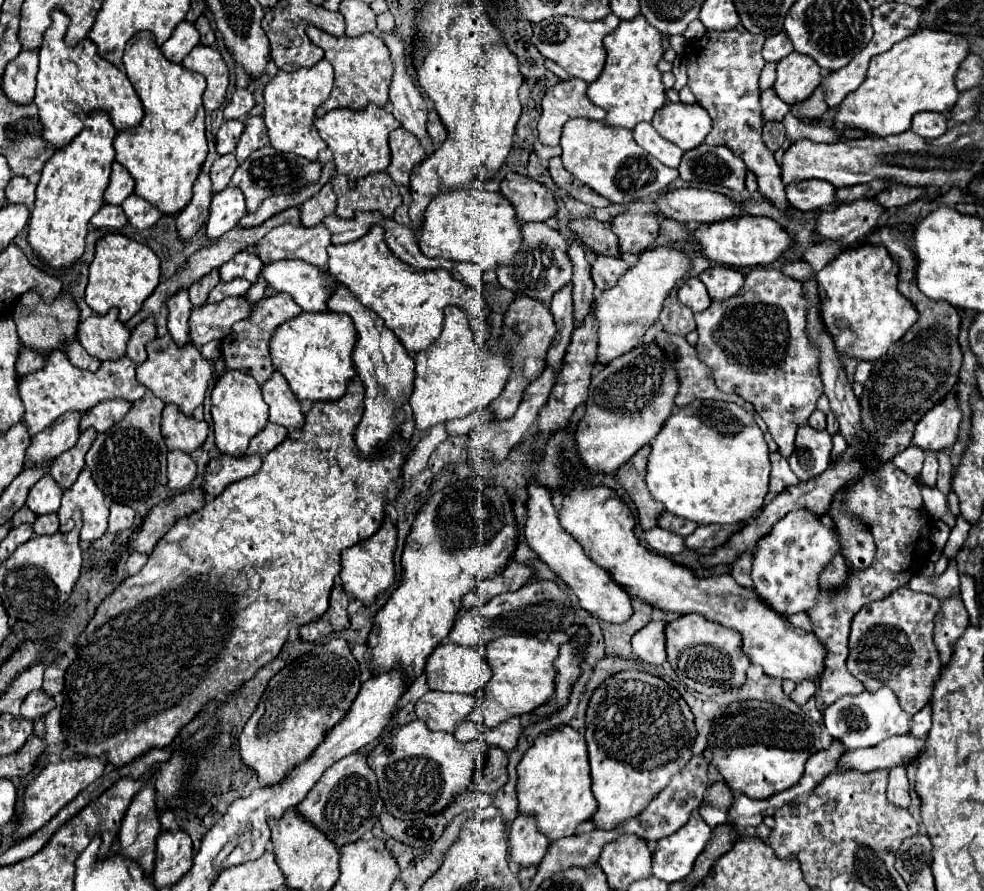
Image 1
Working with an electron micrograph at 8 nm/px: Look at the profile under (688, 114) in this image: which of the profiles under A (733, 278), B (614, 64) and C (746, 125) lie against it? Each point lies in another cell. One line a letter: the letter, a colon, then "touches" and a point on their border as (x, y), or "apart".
A: apart
B: touches (657, 111)
C: touches (709, 118)

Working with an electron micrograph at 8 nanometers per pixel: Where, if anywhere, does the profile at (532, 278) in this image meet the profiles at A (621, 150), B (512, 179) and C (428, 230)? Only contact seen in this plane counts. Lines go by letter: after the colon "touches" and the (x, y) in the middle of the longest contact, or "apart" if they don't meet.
A: apart
B: touches (533, 221)
C: touches (516, 250)

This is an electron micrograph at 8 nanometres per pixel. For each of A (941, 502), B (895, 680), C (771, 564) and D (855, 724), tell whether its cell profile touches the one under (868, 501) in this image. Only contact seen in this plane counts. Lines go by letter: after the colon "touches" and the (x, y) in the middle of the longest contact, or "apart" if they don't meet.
A: touches (924, 504)
B: touches (850, 630)
C: touches (815, 601)
D: touches (843, 695)

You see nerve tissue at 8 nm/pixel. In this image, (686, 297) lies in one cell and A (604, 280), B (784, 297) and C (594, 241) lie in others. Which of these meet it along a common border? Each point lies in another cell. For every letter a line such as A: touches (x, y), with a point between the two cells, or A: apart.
A: apart
B: touches (705, 309)
C: apart

